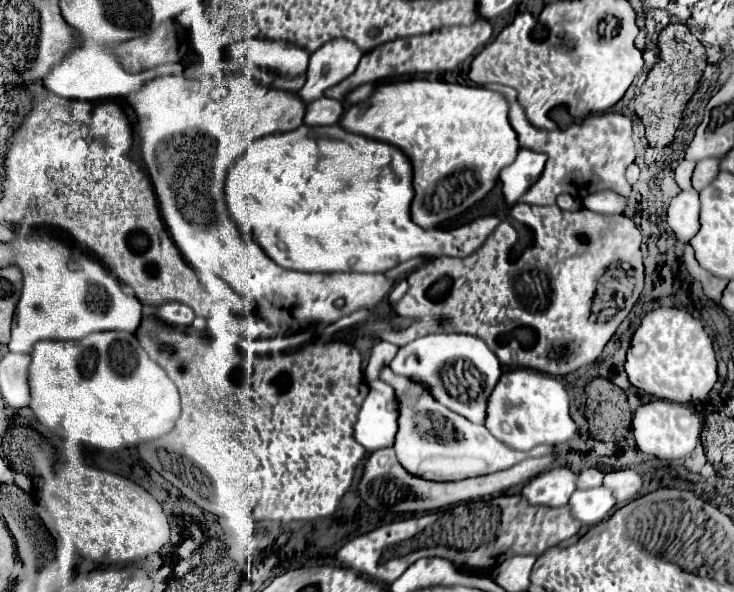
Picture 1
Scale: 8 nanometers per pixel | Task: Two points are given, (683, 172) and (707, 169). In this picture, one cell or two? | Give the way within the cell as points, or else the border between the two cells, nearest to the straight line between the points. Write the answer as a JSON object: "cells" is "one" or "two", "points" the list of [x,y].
{"cells":"two","points":[[692,188],[691,177],[697,163]]}

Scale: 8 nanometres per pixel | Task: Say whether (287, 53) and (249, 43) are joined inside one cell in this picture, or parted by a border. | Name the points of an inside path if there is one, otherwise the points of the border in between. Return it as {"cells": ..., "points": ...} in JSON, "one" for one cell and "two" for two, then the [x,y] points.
{"cells":"one","points":[[268,48]]}

